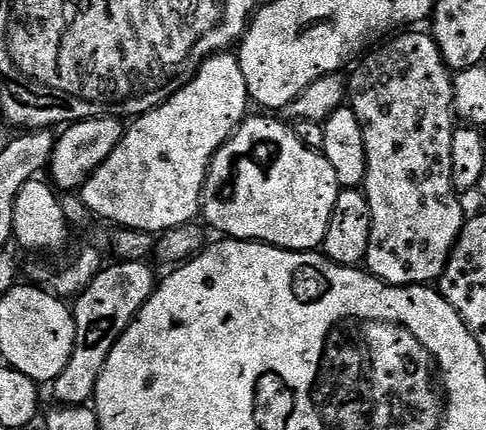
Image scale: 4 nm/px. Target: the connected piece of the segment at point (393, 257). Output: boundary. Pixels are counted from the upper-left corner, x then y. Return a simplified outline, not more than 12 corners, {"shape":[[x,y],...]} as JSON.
{"shape":[[406,30],[352,68],[364,266],[436,284],[467,220],[454,72]]}

